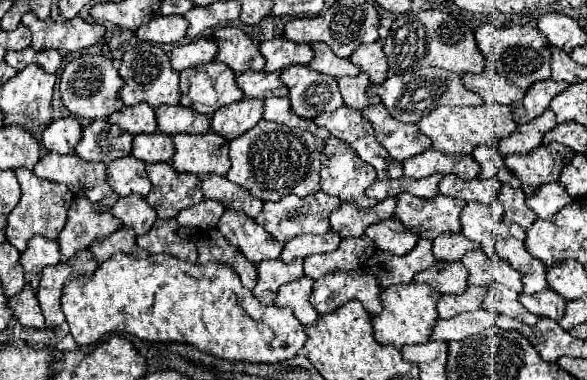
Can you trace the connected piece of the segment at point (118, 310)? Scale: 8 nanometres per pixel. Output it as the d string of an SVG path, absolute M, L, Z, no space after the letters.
M168 253L148 255L144 259L134 255L114 255L98 265L92 275L70 277L64 285L62 311L70 325L74 341L82 345L98 343L112 333L130 333L142 341L178 341L190 343L220 359L250 361L250 363L278 363L294 357L304 341L304 325L298 323L292 309L278 305L262 305L252 291L240 283L240 277L222 263L186 263Z

